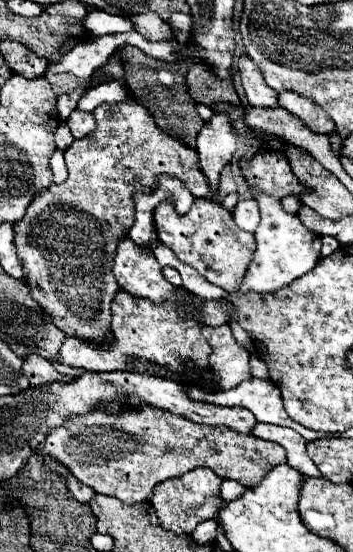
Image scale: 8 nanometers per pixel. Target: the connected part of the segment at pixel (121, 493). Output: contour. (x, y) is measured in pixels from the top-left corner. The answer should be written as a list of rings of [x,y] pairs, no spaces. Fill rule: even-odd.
[[[157,407],[123,411],[121,415],[101,411],[71,415],[61,427],[49,431],[41,449],[51,451],[71,475],[95,493],[117,497],[123,503],[149,501],[157,483],[195,467],[209,467],[223,479],[235,479],[245,487],[253,487],[273,467],[287,463],[287,453],[279,443],[243,435],[223,425],[199,425]]]

